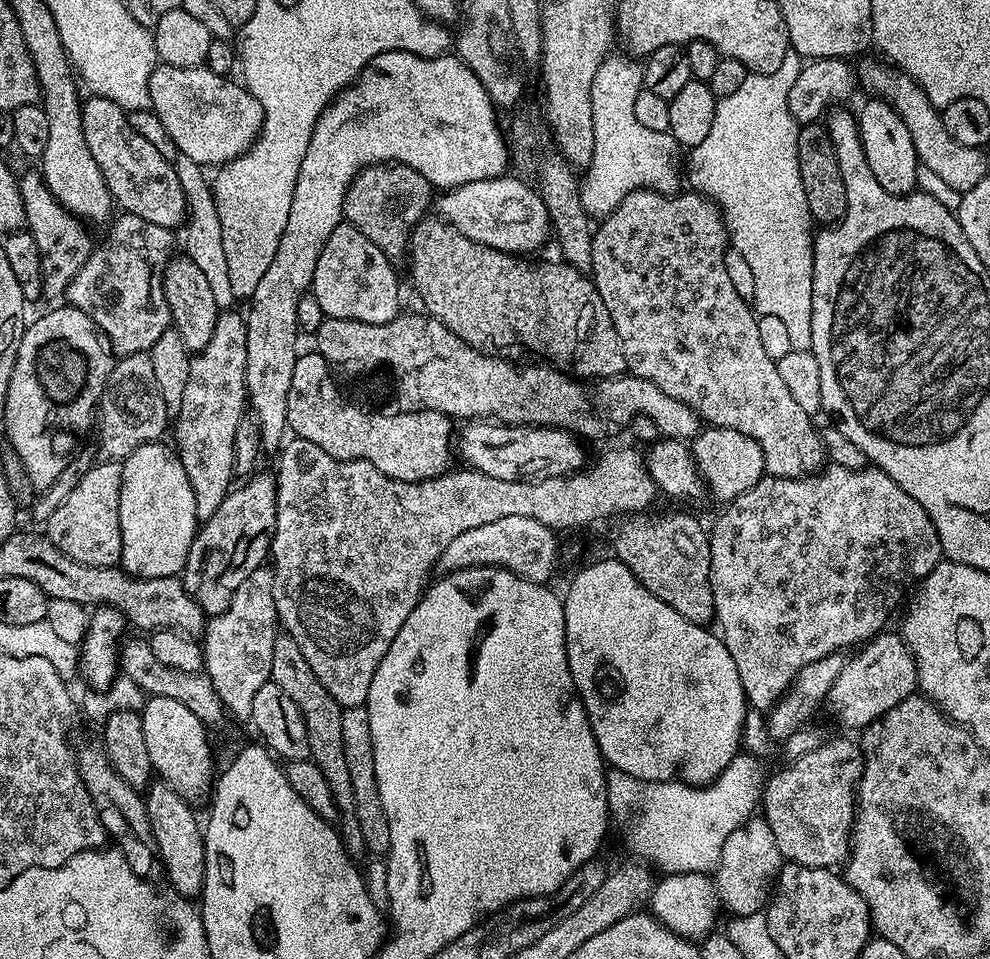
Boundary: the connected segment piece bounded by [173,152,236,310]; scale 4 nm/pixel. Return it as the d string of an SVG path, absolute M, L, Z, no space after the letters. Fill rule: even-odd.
M177 152L173 164L178 180L182 183L183 196L186 198L188 215L184 224L186 240L184 242L185 255L189 256L196 266L205 275L210 290L213 291L214 302L220 309L231 309L236 302L230 283L230 274L227 273L226 252L222 245L222 228L218 219L216 203L212 198L211 183L204 174L203 165L194 162L189 155Z

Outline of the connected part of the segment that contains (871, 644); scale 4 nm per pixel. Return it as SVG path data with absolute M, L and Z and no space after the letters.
M881 631L856 650L861 652L853 651L853 656L845 659L842 674L838 674L838 678L834 678L834 686L830 686L826 708L844 728L867 728L917 691L916 663L912 652L904 645L903 635L896 633L895 636L888 631Z

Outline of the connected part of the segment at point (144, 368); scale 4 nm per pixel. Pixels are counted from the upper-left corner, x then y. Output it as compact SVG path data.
M147 352L121 356L113 363L112 373L98 401L100 452L108 462L123 462L138 446L155 444L170 428L170 413L154 379L154 362Z

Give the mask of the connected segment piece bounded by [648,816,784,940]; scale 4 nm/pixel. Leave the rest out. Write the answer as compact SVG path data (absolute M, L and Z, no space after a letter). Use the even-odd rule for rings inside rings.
M754 816L726 838L722 858L713 876L690 872L678 875L669 873L661 877L662 880L659 879L653 885L652 895L648 899L652 904L651 913L678 935L691 940L703 939L713 931L720 905L728 908L729 913L735 916L761 911L767 905L783 864L783 856L768 821Z

